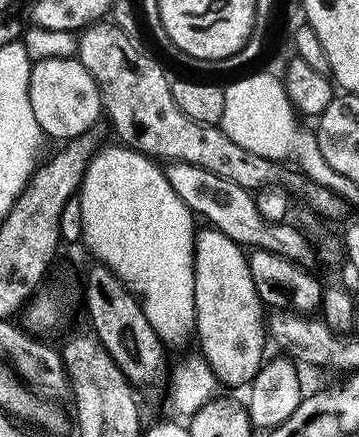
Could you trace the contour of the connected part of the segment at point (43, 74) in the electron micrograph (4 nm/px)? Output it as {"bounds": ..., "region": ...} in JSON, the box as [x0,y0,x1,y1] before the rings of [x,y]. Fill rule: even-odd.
{"bounds":[29,56,103,140],"region":[[[75,56],[44,58],[33,62],[29,77],[31,112],[35,112],[35,120],[39,120],[42,135],[68,140],[98,125],[103,111],[99,88],[95,80],[91,80],[91,72],[87,72]]]}

